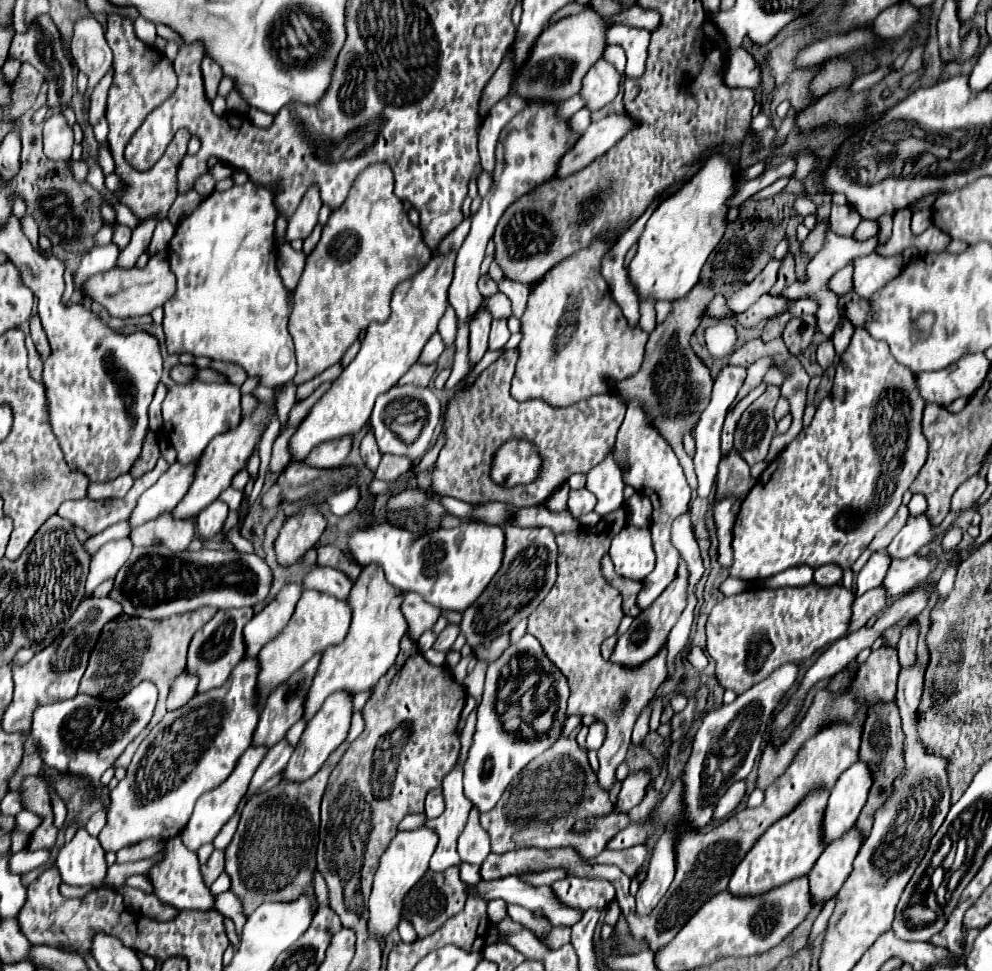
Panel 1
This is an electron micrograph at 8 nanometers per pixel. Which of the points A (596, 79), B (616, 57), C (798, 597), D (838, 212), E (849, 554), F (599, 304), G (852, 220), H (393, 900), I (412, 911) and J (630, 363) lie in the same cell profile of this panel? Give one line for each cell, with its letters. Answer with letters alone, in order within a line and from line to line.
A
B
C
D G
E
F J
H
I

